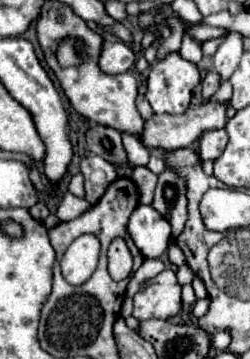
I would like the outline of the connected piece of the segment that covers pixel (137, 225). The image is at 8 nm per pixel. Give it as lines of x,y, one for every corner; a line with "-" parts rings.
138,204
126,228
144,258
160,258
170,244
170,224
152,206

